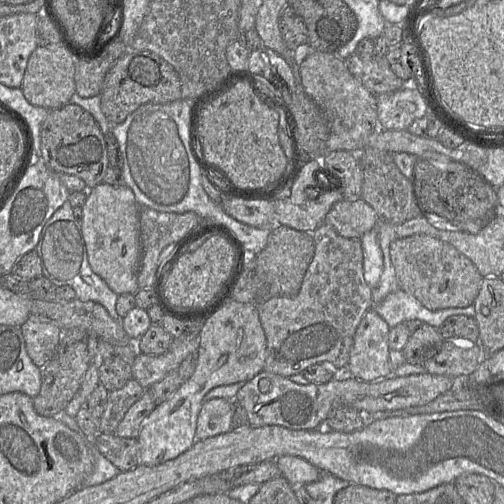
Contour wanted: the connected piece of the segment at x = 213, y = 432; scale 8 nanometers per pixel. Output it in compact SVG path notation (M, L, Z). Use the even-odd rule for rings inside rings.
M212 398L205 401L198 415L195 438L205 440L232 430L231 401Z

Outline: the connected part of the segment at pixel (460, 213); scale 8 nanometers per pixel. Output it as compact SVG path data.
M417 162L412 183L422 207L456 227L466 223L482 223L486 227L498 216L497 188L488 185L473 169L449 172L437 169L430 162Z

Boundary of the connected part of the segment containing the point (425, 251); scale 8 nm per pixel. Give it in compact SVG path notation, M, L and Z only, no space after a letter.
M429 235L397 238L390 245L390 259L399 288L430 310L472 305L484 278L477 267L452 245Z

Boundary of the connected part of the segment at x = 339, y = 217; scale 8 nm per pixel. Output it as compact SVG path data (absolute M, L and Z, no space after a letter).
M364 200L338 201L333 204L324 219L324 224L349 239L360 239L378 223L376 211Z

